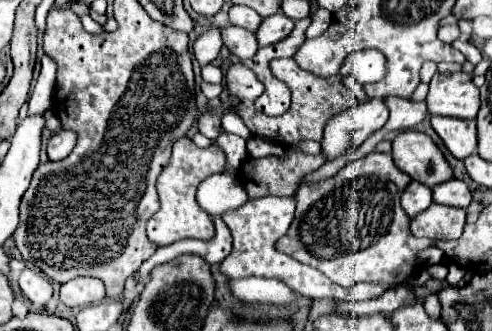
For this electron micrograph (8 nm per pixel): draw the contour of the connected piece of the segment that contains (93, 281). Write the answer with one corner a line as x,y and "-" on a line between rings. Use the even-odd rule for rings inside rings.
74,278
60,288
60,298
70,308
82,308
94,302
104,300
106,290
102,280
98,278

